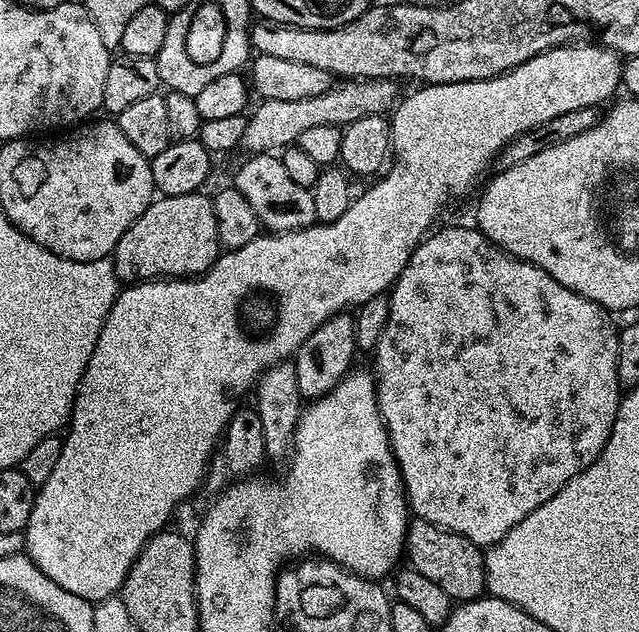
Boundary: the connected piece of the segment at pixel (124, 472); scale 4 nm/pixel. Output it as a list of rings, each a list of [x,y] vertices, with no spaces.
[[[578,42],[573,46],[553,48],[544,54],[536,54],[528,62],[505,72],[503,76],[494,76],[490,80],[465,80],[455,84],[426,84],[418,86],[411,96],[403,95],[393,109],[390,121],[390,146],[392,149],[392,163],[373,181],[374,184],[363,196],[355,195],[351,199],[348,210],[336,222],[331,224],[313,223],[301,232],[279,232],[277,234],[260,234],[248,246],[240,246],[223,251],[215,260],[214,265],[203,272],[201,276],[193,278],[159,278],[157,280],[144,280],[131,283],[117,293],[114,305],[96,338],[96,346],[92,350],[92,358],[82,375],[80,391],[74,397],[74,411],[72,423],[69,425],[70,433],[65,434],[60,450],[59,462],[52,474],[41,487],[35,491],[32,514],[28,518],[24,529],[26,538],[25,555],[56,586],[64,586],[72,594],[91,602],[109,600],[121,589],[126,580],[130,567],[144,550],[147,542],[163,531],[170,520],[170,515],[202,484],[206,476],[206,463],[210,455],[215,455],[220,441],[234,417],[236,405],[234,399],[242,396],[246,391],[257,385],[258,379],[268,368],[276,368],[279,364],[289,361],[298,349],[317,328],[328,322],[333,316],[345,313],[347,310],[357,310],[367,304],[372,298],[389,293],[398,276],[404,270],[411,254],[417,250],[424,237],[435,227],[438,215],[453,202],[454,196],[466,196],[478,183],[483,183],[482,175],[497,161],[501,151],[507,144],[511,144],[517,136],[526,132],[534,132],[542,128],[554,118],[568,114],[570,110],[581,108],[598,108],[615,91],[619,91],[622,83],[622,60],[617,52],[603,48],[597,43]]]

